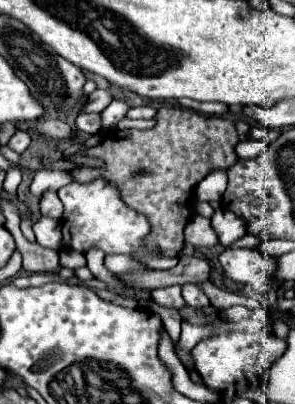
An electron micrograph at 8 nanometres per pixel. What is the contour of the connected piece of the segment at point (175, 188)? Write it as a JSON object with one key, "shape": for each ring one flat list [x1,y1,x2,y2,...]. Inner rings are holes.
{"shape":[[164,106,158,110,158,124,150,130,126,130,126,138,106,138,96,148,88,148,86,156,104,160,104,168,90,168,90,166,74,166,72,178,74,182,86,184,96,178,106,178,112,182,124,204,134,208,136,212,144,214,150,222,150,232,144,238,148,252,164,254,176,258,180,248,184,246,184,228,192,220,192,200,196,184,214,168,228,168,232,166,238,156,234,146,238,144,238,130,232,120,218,118,218,116,204,116,194,110,186,110,180,106]]}

